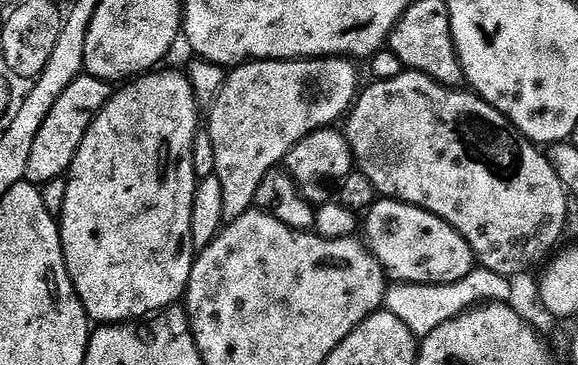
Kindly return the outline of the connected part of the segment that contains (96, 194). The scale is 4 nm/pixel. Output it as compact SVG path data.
M152 71L147 75L139 76L133 83L125 84L113 92L112 98L104 104L102 111L92 120L92 126L89 127L87 135L82 139L76 152L76 158L72 161L72 168L66 174L68 183L66 203L58 215L64 258L78 299L87 311L89 318L96 323L136 323L175 306L179 302L176 300L179 297L181 300L185 296L188 280L192 274L194 250L190 235L190 215L198 184L198 172L196 173L196 165L192 162L192 148L196 145L196 116L198 116L195 91L192 89L189 78L183 72L182 74L160 72Z

